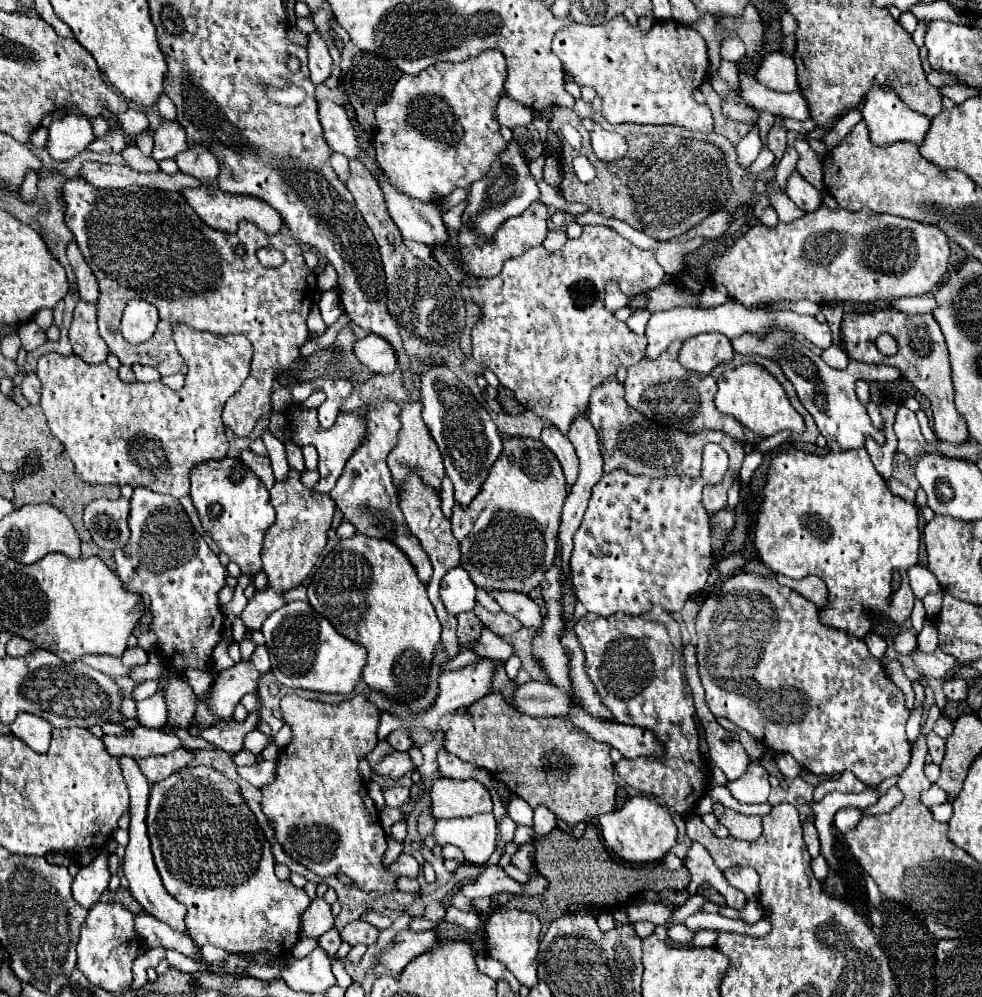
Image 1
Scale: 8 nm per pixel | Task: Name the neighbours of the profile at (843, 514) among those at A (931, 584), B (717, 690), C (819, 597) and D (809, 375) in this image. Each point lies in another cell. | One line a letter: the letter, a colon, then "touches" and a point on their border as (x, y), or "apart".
A: touches (909, 581)
B: touches (836, 628)
C: touches (805, 577)
D: touches (845, 449)

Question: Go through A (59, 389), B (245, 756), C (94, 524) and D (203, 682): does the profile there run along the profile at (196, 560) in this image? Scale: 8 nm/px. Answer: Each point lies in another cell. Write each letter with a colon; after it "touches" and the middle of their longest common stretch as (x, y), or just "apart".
A: touches (156, 492)
B: apart
C: touches (128, 528)
D: touches (195, 669)

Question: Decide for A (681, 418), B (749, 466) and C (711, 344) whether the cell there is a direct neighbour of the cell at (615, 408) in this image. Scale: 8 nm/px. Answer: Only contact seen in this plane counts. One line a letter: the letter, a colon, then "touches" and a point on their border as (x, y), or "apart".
A: touches (645, 415)
B: touches (741, 463)
C: apart

